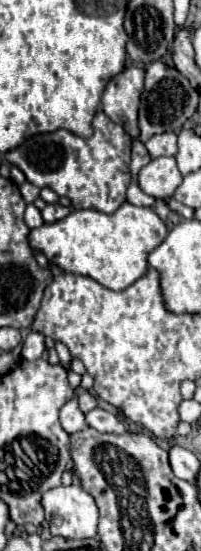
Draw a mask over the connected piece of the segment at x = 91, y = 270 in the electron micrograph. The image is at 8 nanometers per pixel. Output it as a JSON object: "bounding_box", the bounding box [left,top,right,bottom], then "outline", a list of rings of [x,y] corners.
{"bounding_box":[29,202,167,292],"outline":[[[125,202],[113,214],[103,214],[93,208],[71,210],[63,220],[31,230],[29,246],[33,254],[43,252],[47,260],[63,272],[93,278],[101,286],[121,292],[147,272],[147,256],[165,236],[167,226],[153,208],[139,208]]]}

